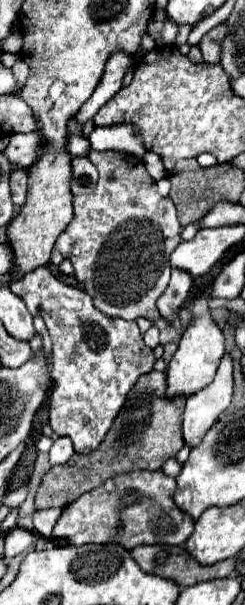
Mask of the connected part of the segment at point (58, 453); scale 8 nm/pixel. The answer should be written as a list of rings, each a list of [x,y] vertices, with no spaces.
[[[57,438],[49,450],[49,462],[51,462],[51,466],[67,464],[73,454],[75,454],[73,442],[69,438]]]

